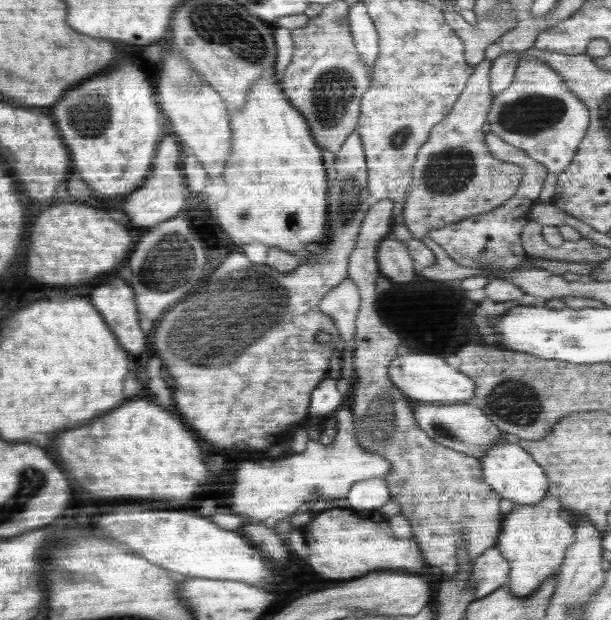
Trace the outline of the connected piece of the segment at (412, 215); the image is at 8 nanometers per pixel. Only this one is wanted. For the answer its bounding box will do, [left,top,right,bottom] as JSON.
[403,58,525,241]

